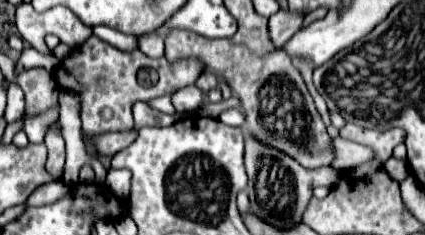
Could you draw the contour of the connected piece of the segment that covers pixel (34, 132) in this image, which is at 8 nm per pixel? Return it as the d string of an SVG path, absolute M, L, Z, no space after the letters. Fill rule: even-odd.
M49 110L45 116L35 116L31 120L25 120L25 134L29 138L31 144L41 144L45 138L45 130L49 124L53 124L53 120L59 118L59 110Z

